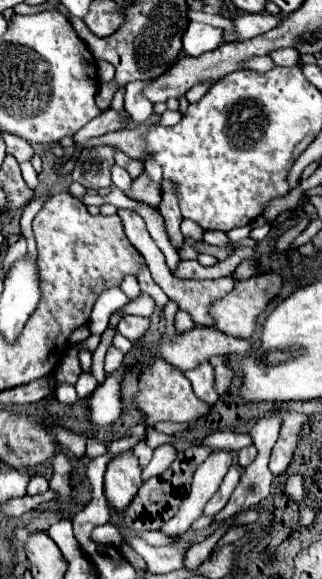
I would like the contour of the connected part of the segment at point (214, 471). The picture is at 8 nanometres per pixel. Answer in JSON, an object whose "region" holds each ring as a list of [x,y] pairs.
{"region":[[[224,450],[212,452],[206,458],[206,462],[200,464],[200,468],[196,470],[190,496],[186,498],[178,514],[160,528],[160,532],[164,532],[166,536],[182,536],[184,532],[188,532],[192,522],[202,516],[206,502],[218,492],[230,464],[232,464],[230,452],[224,452]]]}

